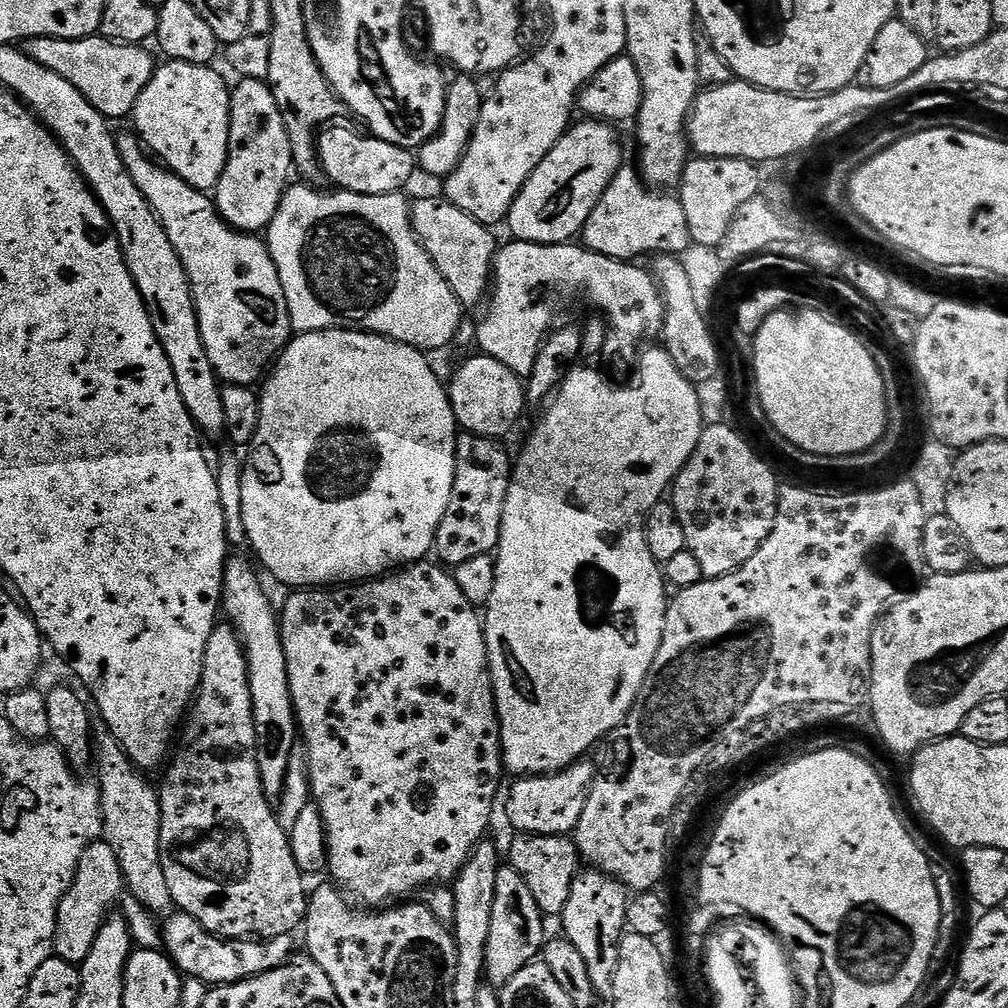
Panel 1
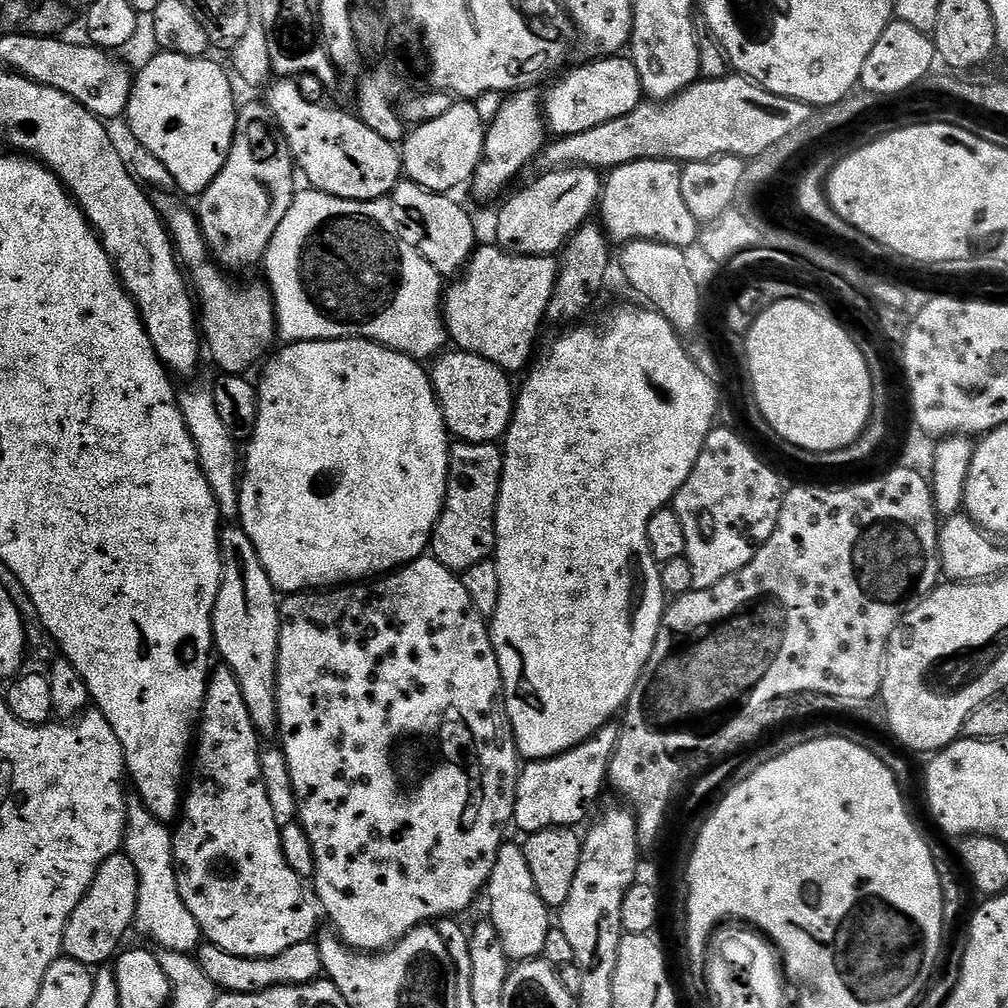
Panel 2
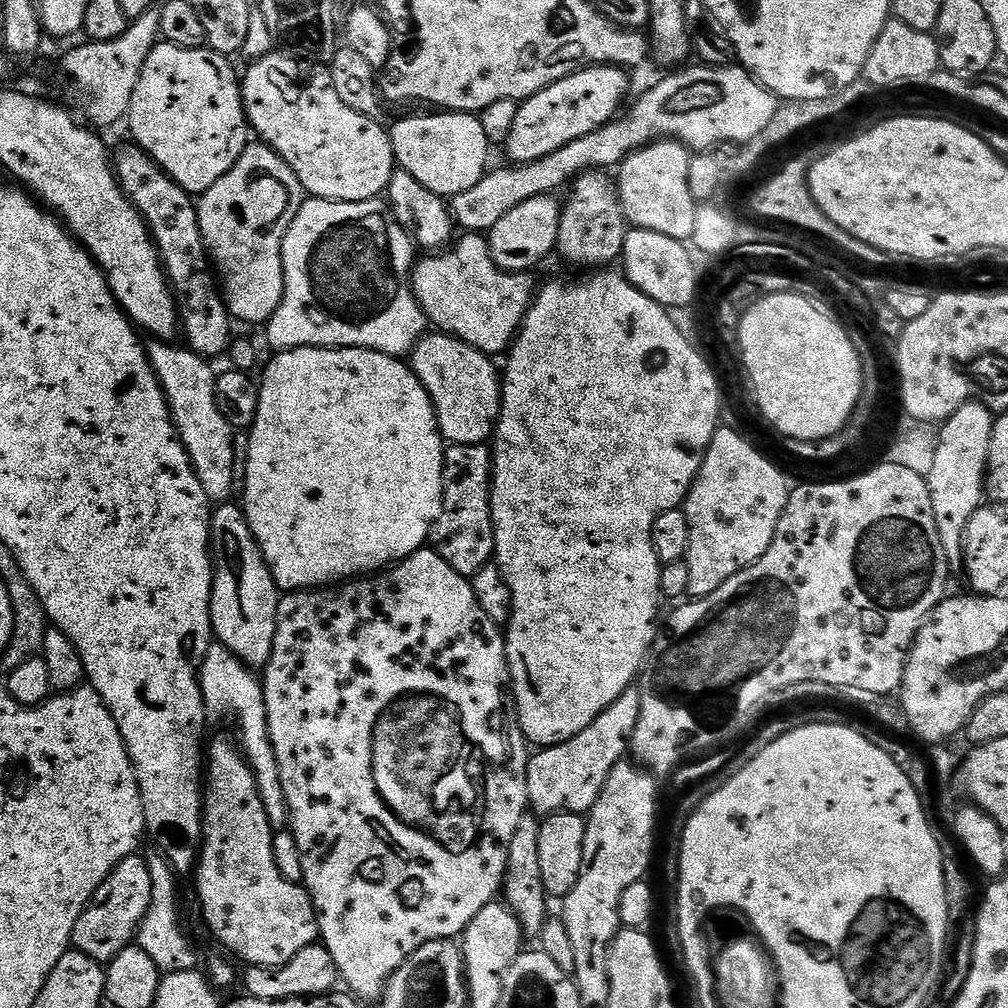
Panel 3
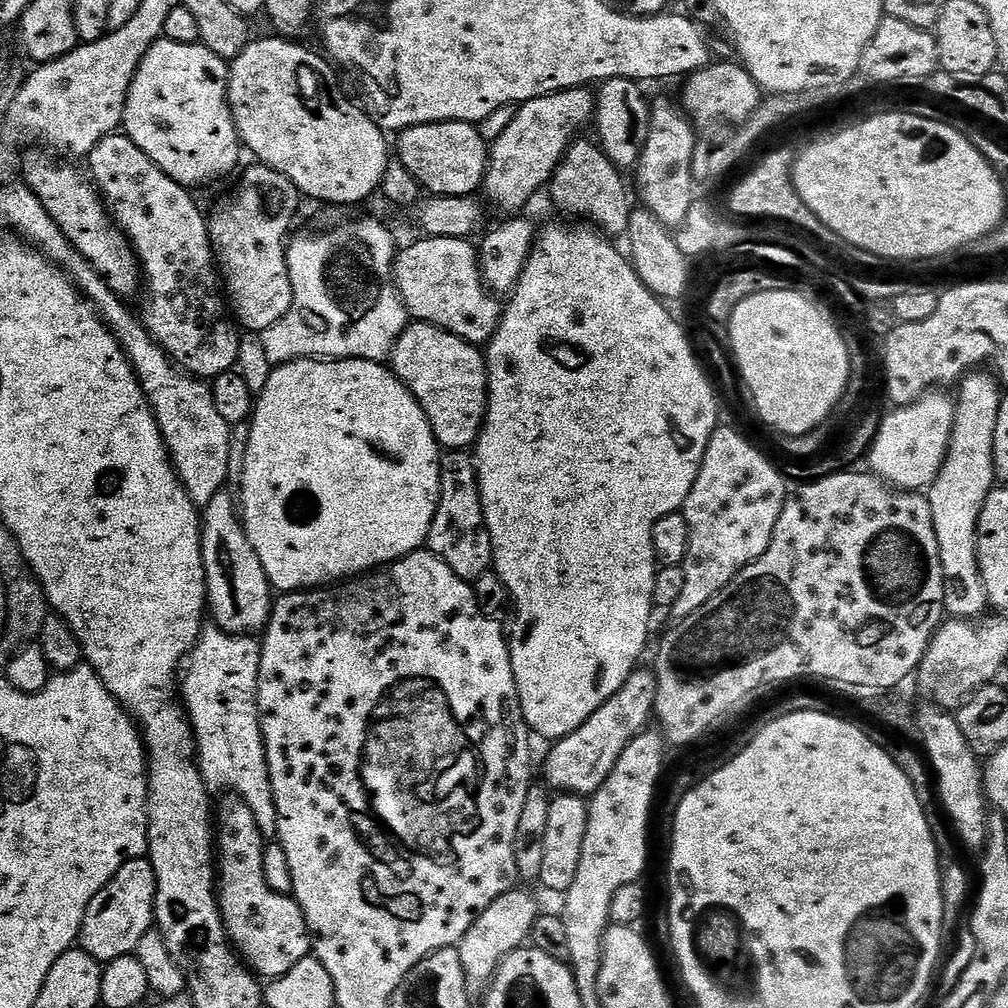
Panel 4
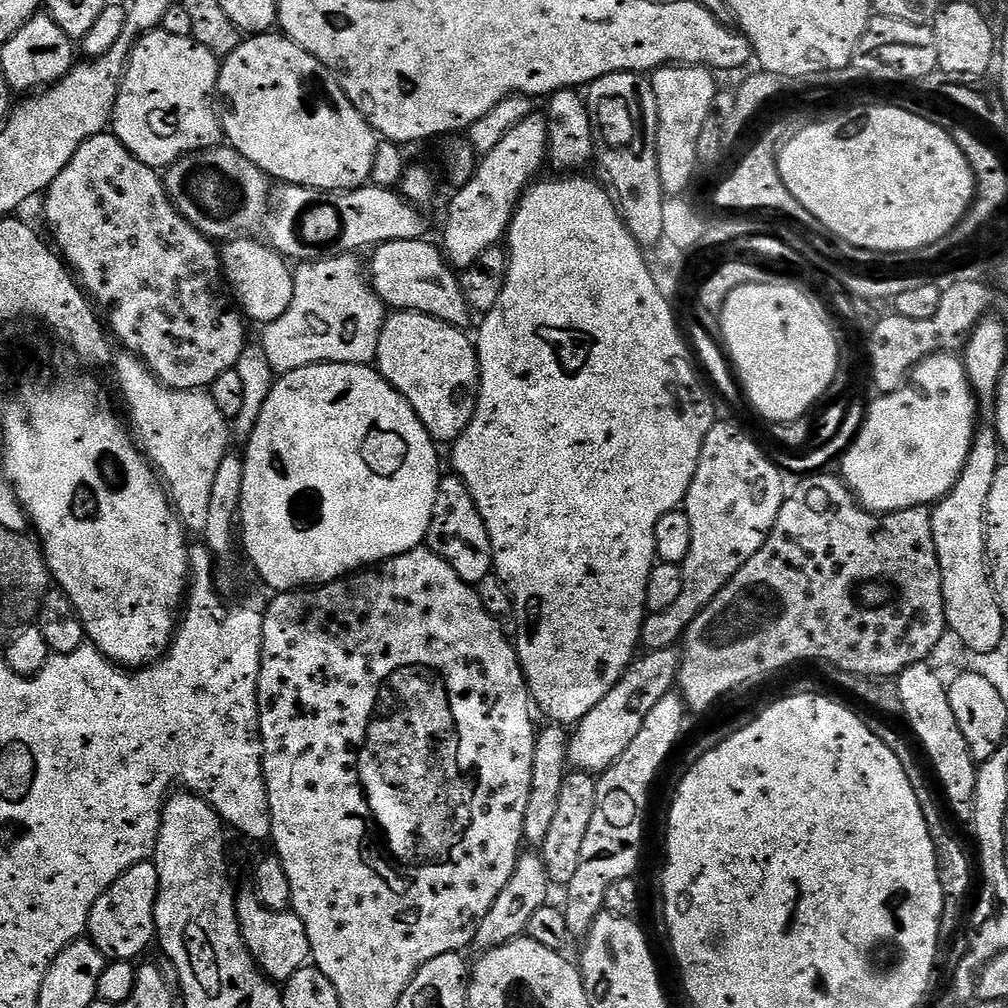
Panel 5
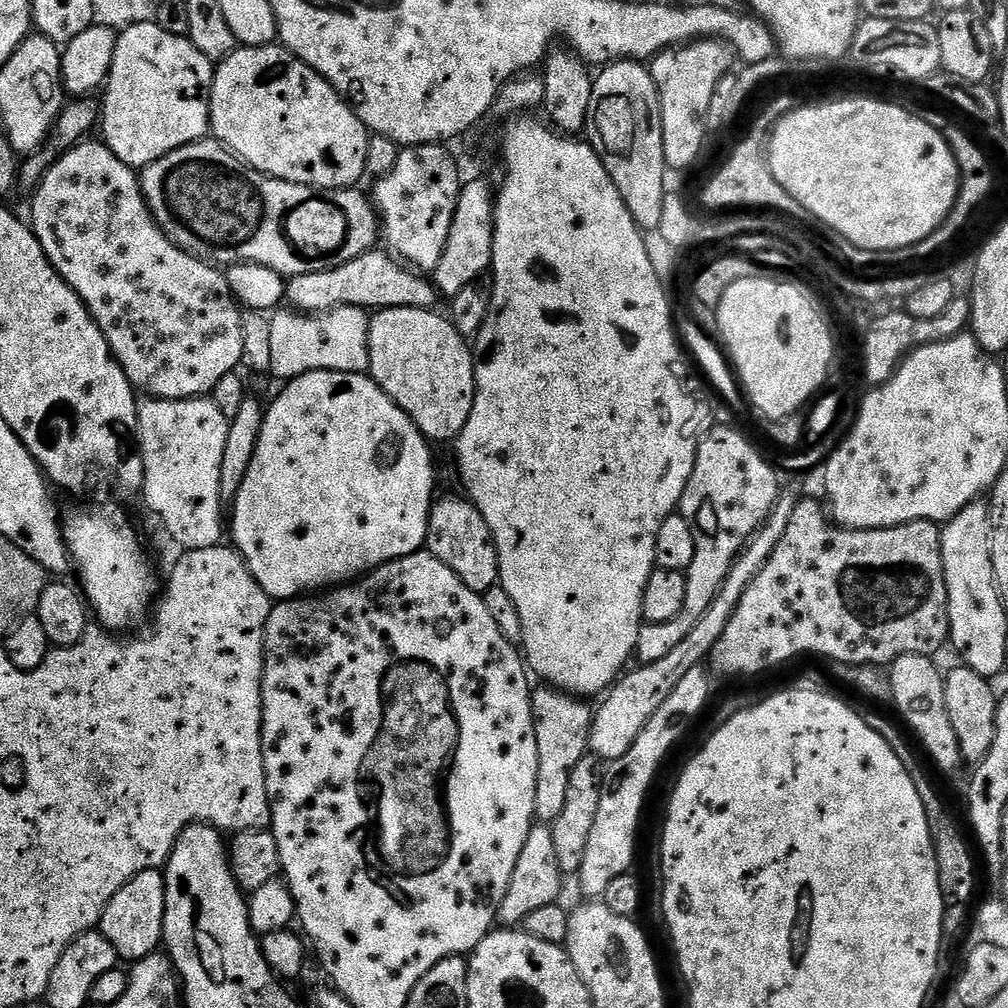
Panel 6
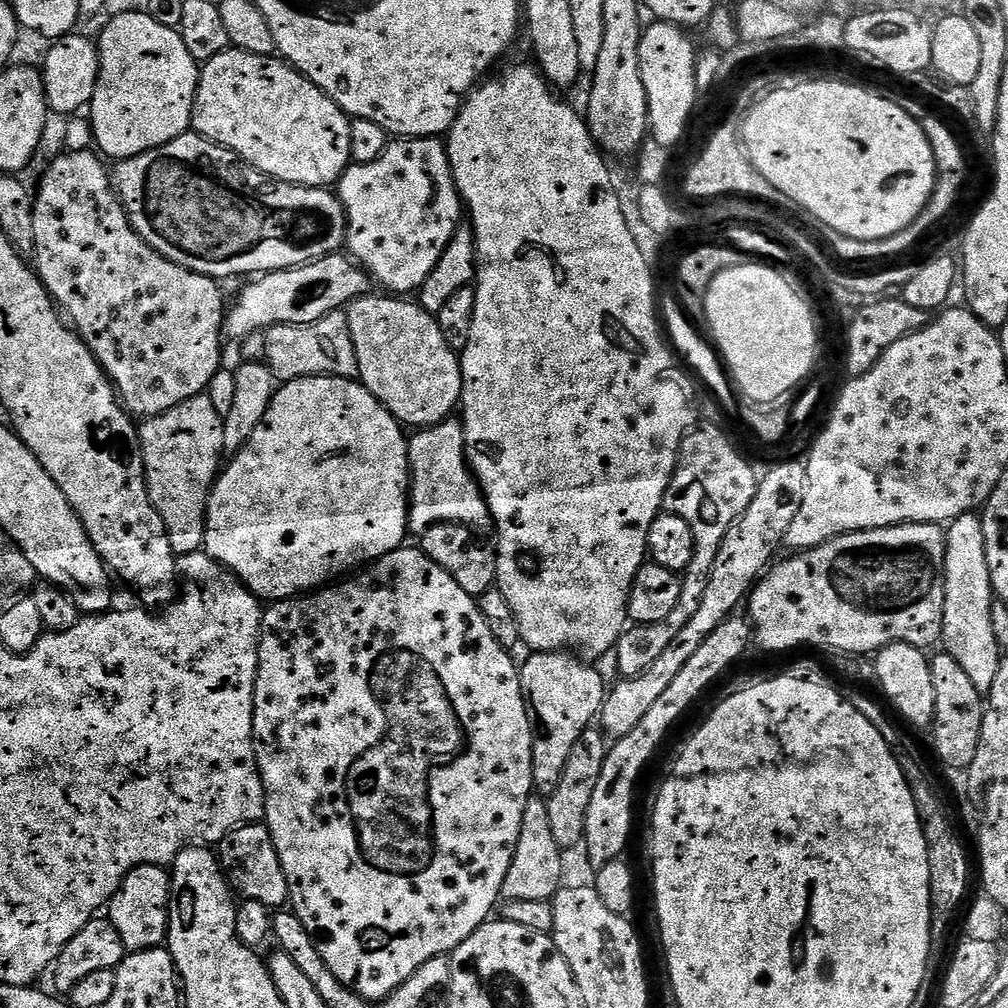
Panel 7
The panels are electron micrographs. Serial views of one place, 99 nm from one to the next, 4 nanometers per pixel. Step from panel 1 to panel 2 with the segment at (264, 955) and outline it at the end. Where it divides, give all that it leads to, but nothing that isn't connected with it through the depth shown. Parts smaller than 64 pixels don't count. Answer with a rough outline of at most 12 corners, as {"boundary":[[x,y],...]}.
{"boundary":[[312,940],[242,958],[204,942],[194,959],[221,993],[308,984],[324,970]]}

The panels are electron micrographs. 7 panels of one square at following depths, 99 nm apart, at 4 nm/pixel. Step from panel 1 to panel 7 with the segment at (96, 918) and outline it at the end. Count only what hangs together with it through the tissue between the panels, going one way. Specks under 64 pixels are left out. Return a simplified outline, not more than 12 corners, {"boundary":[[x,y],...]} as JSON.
{"boundary":[[143,864],[106,908],[128,952],[168,938],[172,878]]}

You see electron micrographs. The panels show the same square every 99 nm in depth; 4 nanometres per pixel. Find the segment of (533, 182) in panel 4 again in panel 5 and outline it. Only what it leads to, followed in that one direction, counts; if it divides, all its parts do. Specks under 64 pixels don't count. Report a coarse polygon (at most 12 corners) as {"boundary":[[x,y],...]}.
{"boundary":[[518,121],[452,192],[442,251],[473,267],[541,175],[548,122]]}

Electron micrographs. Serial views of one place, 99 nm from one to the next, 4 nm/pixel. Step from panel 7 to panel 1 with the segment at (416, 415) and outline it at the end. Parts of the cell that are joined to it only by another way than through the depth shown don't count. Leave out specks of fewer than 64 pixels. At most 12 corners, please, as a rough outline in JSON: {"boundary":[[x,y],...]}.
{"boundary":[[475,354],[448,397],[463,431],[504,438],[520,420],[526,384]]}

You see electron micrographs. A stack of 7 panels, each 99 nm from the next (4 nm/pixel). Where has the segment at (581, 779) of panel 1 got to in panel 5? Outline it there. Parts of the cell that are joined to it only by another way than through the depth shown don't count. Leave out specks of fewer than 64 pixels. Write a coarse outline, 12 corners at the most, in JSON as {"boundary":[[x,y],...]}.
{"boundary":[[676,648],[637,655],[575,725],[569,765],[602,774],[677,687]]}

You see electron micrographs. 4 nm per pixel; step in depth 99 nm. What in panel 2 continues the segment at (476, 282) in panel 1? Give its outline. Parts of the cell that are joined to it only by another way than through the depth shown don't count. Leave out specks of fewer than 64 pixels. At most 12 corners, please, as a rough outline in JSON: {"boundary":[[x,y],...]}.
{"boundary":[[409,178],[390,193],[394,227],[442,278],[478,247],[451,195]]}

